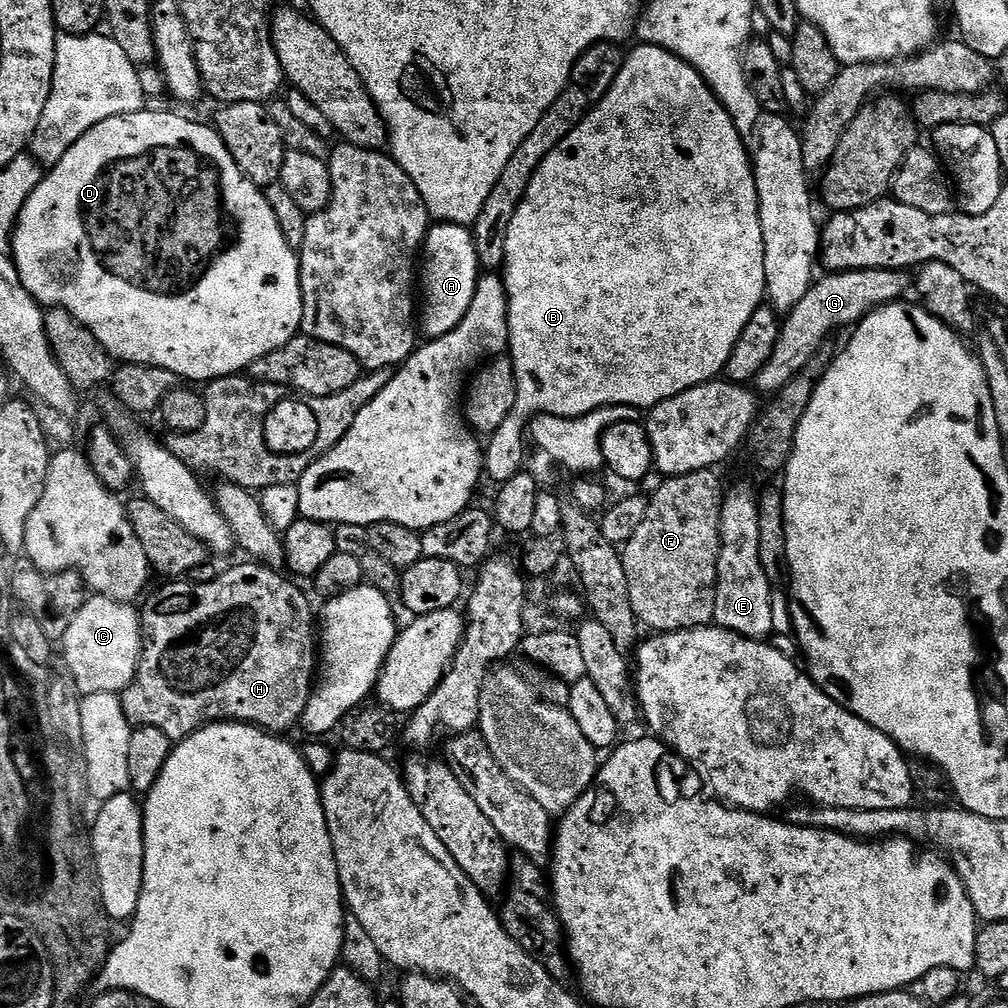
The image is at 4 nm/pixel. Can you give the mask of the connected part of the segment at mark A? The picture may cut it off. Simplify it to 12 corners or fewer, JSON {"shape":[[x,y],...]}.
{"shape":[[436,222],[418,268],[425,337],[450,334],[482,269],[471,227]]}

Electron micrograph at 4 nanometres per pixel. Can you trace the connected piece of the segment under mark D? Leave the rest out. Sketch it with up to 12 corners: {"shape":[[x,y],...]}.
{"shape":[[98,122],[16,219],[113,361],[235,376],[300,257],[215,127]]}

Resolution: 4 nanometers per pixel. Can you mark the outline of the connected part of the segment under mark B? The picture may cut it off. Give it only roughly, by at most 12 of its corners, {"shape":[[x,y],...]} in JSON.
{"shape":[[625,55],[506,230],[516,401],[651,410],[766,300],[745,137]]}

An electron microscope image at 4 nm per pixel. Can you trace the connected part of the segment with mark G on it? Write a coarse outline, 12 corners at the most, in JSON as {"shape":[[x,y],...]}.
{"shape":[[828,272],[783,317],[755,391],[775,396],[839,328],[897,303],[909,273]]}

